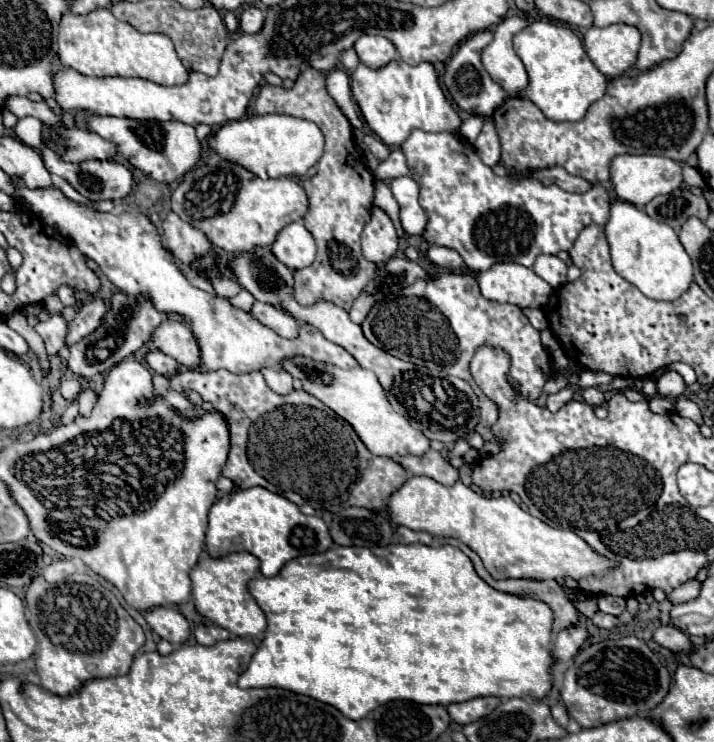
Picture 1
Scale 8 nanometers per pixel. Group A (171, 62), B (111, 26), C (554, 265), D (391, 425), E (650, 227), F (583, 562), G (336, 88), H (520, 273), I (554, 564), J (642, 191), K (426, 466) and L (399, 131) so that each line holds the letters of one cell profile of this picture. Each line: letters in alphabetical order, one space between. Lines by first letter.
A B
C
D
E
F I
G
H
J
K
L

